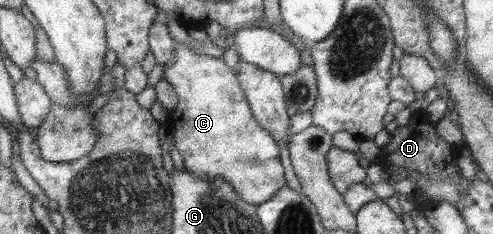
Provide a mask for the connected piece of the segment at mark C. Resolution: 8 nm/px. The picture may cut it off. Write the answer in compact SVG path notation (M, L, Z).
M182 41L175 42L173 58L167 62L164 66L162 79L165 80L175 92L178 97L176 106L172 109L171 118L169 124L169 132L172 137L175 149L180 153L182 157L182 165L187 173L192 173L195 177L220 177L225 183L232 185L233 191L240 197L241 201L247 202L253 206L269 200L269 197L283 187L283 171L281 171L281 165L279 165L279 147L275 140L256 122L252 116L251 107L247 107L247 98L245 97L244 90L240 88L240 83L235 81L235 73L231 71L231 68L227 65L223 65L223 61L213 61L209 56L197 56L195 51L189 49L187 45L184 45Z

